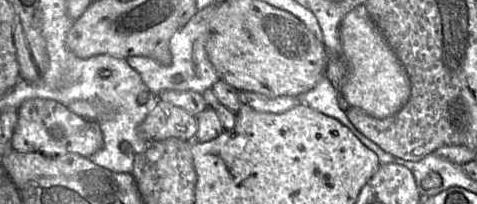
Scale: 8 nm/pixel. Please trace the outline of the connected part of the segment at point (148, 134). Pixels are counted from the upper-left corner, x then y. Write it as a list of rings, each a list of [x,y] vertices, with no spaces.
[[[159,99],[138,127],[140,137],[147,142],[163,141],[169,138],[193,141],[197,130],[195,116]]]

